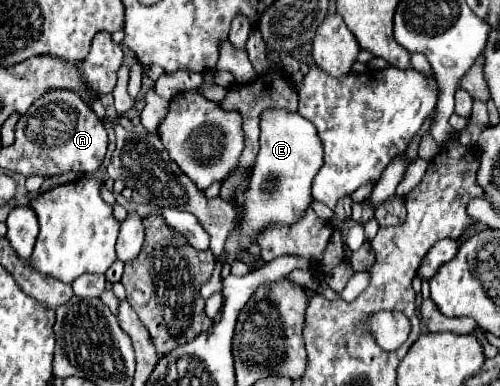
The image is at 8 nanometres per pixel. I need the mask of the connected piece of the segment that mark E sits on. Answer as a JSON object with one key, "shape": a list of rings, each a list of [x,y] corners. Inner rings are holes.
{"shape":[[[273,109],[263,113],[261,121],[261,149],[257,155],[257,161],[251,171],[249,185],[243,193],[245,207],[237,209],[239,211],[239,223],[235,229],[229,233],[225,241],[225,251],[217,257],[215,271],[219,271],[219,263],[231,263],[247,251],[261,229],[267,225],[293,225],[299,221],[313,197],[311,197],[311,181],[315,173],[323,165],[323,143],[319,141],[317,129],[311,121],[301,117],[299,113],[289,113],[281,109]],[[275,181],[275,185],[271,185]]]}

